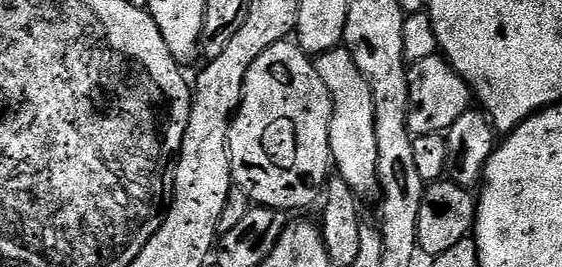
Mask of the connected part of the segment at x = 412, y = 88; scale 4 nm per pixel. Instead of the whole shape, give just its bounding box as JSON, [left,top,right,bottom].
[408,53,471,135]

